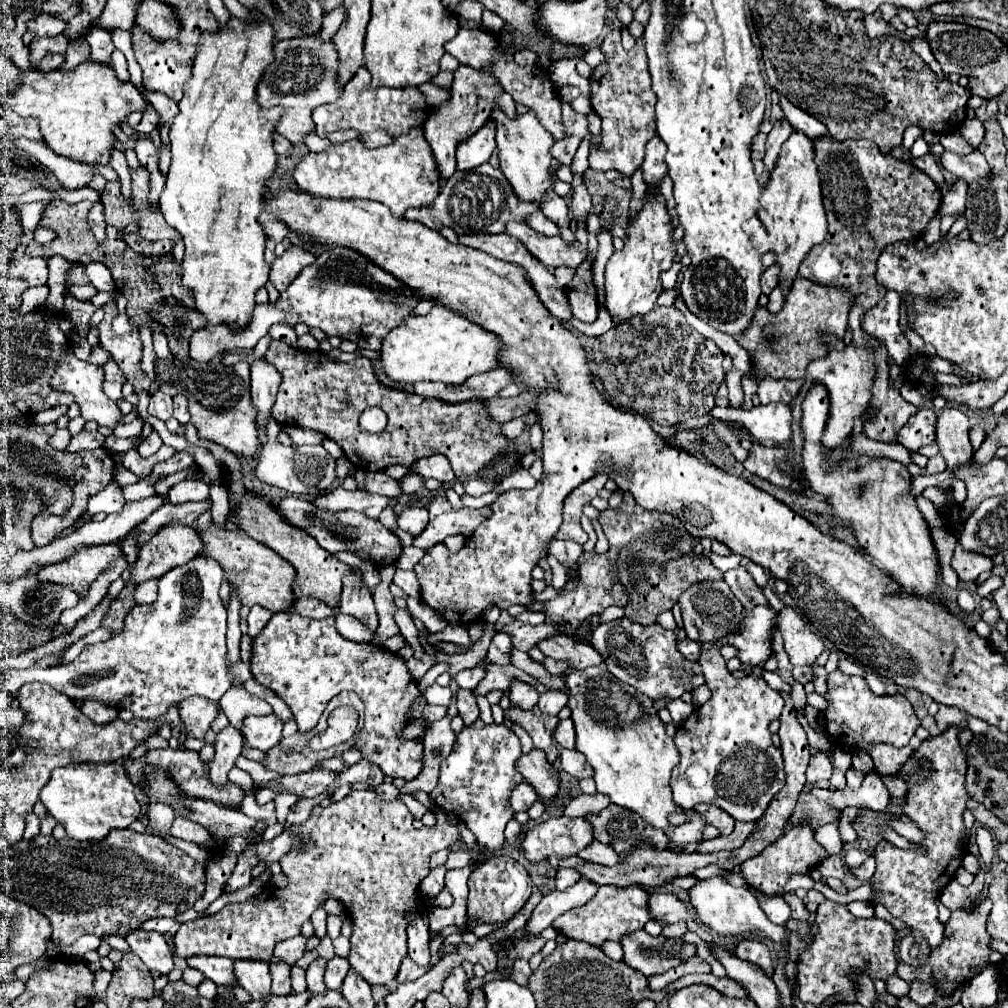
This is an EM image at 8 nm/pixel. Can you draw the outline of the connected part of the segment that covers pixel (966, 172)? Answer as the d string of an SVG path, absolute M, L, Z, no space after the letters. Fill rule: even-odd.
M975 150L969 156L957 156L951 152L943 152L939 156L939 164L949 170L951 174L967 180L967 182L975 182L979 178L989 178L989 164L985 162L983 154L979 150Z

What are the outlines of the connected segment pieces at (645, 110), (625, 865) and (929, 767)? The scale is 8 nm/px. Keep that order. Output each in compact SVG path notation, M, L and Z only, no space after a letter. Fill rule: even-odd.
M611 30L601 44L607 60L593 70L591 76L591 106L603 120L603 132L593 140L589 152L589 168L593 170L617 170L621 176L633 176L641 166L645 154L645 142L657 136L655 132L655 100L651 90L651 78L647 70L645 48L641 42L633 50L625 52L621 46L621 30Z
M641 848L635 850L631 854L627 854L627 858L623 862L619 862L617 866L601 866L601 864L591 864L585 862L577 856L569 856L569 858L549 858L549 864L557 870L557 868L575 868L581 872L581 876L591 878L595 884L603 886L603 884L613 884L613 886L631 886L631 884L643 884L647 888L655 888L655 886L663 886L669 882L669 878L677 876L677 852L673 850L651 850L651 848Z
M951 726L939 736L931 736L921 742L921 746L917 746L907 762L897 770L897 776L905 778L909 784L903 814L923 832L925 838L919 844L925 852L903 850L893 844L877 844L873 852L877 870L871 878L871 888L875 890L871 902L883 904L891 916L905 922L907 928L919 930L929 940L931 948L937 948L943 942L945 930L937 920L937 898L961 866L971 838L971 832L963 826L963 810L969 800L965 790L967 760L957 734L959 728Z

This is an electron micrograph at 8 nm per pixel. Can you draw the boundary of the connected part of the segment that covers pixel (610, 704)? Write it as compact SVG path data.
M589 666L585 670L573 668L565 676L565 686L569 692L567 706L571 708L571 720L573 720L575 734L577 734L577 746L575 748L587 758L587 762L595 770L597 792L609 796L613 804L623 806L627 810L633 810L643 820L647 820L649 824L665 830L665 834L675 844L691 844L691 842L701 840L705 820L695 810L685 810L685 814L691 818L691 822L687 822L683 826L673 828L667 822L667 816L671 812L683 812L681 808L675 806L675 802L671 798L671 788L669 788L671 770L679 762L679 752L675 748L675 742L665 734L665 724L659 720L655 704L645 694L639 694L637 690L633 690L633 686L625 686L625 682L617 680L605 666Z

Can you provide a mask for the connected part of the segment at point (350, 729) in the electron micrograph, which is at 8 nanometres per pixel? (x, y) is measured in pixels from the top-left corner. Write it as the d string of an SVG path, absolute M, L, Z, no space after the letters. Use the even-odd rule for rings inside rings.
M339 706L329 714L327 724L329 726L325 732L319 732L311 738L311 750L325 750L351 740L357 730L357 710L351 706Z

